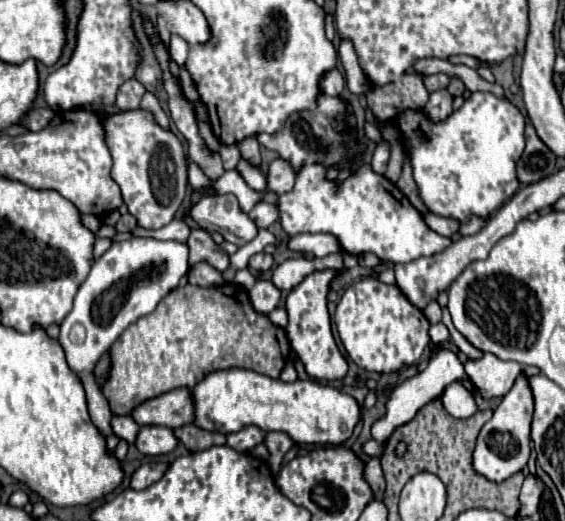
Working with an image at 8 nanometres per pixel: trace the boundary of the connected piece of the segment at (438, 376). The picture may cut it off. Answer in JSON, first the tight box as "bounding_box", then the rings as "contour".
{"bounding_box":[371,350,467,442],"contour":[[[441,350],[441,352],[437,352],[421,374],[415,374],[413,378],[405,380],[401,386],[391,386],[391,388],[389,388],[389,400],[387,400],[385,416],[371,426],[371,436],[373,436],[377,442],[385,442],[385,440],[391,436],[391,432],[393,432],[397,426],[409,422],[409,420],[417,414],[417,410],[419,410],[423,404],[431,402],[433,398],[439,398],[439,396],[443,394],[443,390],[445,390],[451,382],[461,380],[461,378],[467,378],[467,376],[465,376],[463,364],[461,364],[461,360],[457,358],[457,354],[451,352],[451,350]]]}

